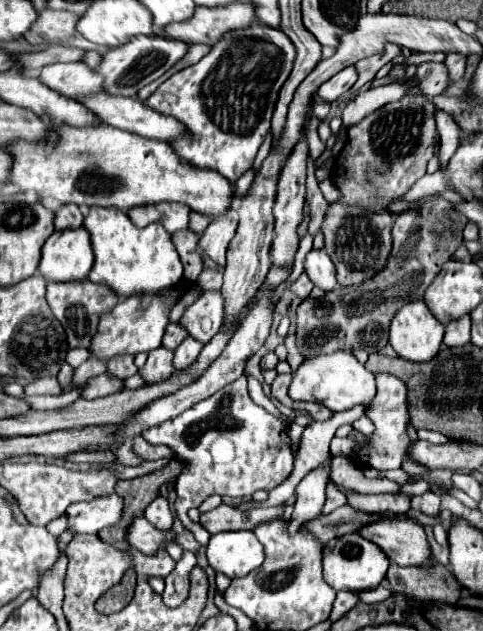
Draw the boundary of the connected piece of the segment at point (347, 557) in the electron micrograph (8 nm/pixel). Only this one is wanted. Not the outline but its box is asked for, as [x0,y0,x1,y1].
[323,534,389,592]

